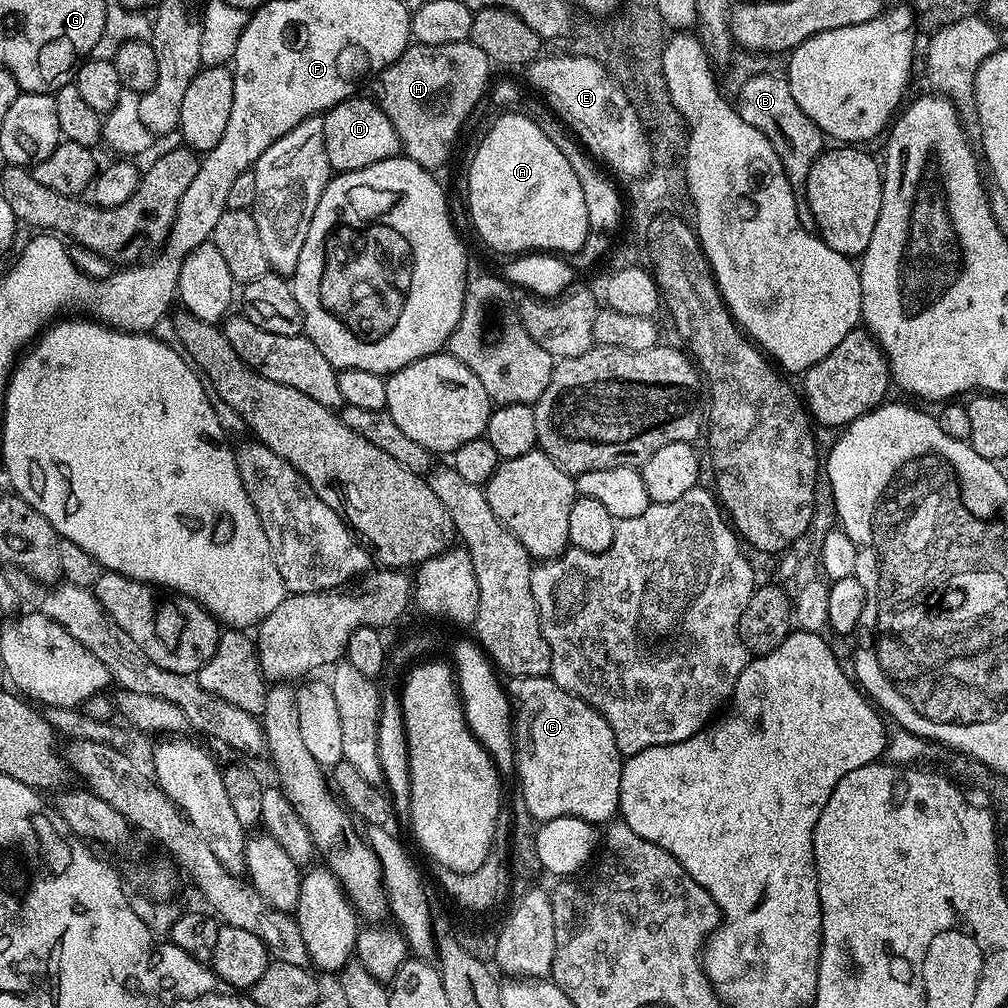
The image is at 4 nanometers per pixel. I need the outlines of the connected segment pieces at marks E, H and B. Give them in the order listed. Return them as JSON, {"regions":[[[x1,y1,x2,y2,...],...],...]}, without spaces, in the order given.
{"regions":[[[544,54,527,65,526,72,529,82,541,92,539,95,556,113,560,123,605,169,611,170,617,177,643,178,648,175,652,167,653,141,639,112,628,101,628,95,600,61,579,54]],[[468,40,443,44,442,46,426,46,425,44,409,43,408,49,393,64,388,64,375,77,376,93,374,99,390,118,394,130,400,139,403,155,418,162,418,166,429,170,437,170,452,156,452,147,468,120,468,115,476,108,480,99,485,99,489,91,488,68,490,61,478,46]],[[763,73,761,76,752,76,735,95,734,107,742,119,750,122,750,126,754,126,754,130,762,130,770,146,774,146,782,162,782,170,786,170,786,178,794,190,794,198,798,206,798,222,802,222,802,226,806,229,815,229,814,214,808,212,808,201,804,199,804,191,806,190,806,178,810,178,810,166,814,166,821,152,825,151,824,133,804,113,802,106,794,102,794,94,790,94,787,79,774,78,771,74]]]}

